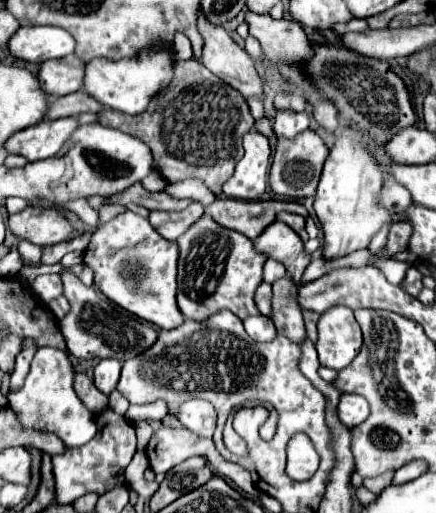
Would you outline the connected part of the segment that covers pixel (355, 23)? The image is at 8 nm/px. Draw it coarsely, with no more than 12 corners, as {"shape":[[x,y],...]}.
{"shape":[[354,18],[348,24],[338,24],[332,30],[344,32],[362,32],[368,28],[364,18]]}

